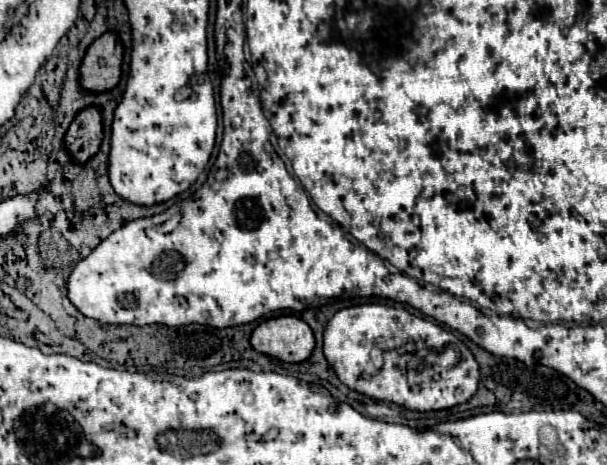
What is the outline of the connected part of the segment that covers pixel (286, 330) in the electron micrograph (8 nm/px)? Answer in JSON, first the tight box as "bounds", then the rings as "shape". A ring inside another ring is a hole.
{"bounds":[250,316,314,362],"shape":[[[276,316],[258,324],[250,336],[256,352],[282,362],[304,362],[314,350],[314,334],[310,326],[296,316]]]}

